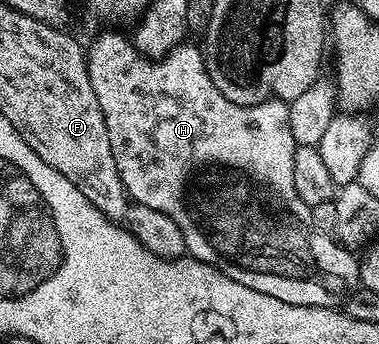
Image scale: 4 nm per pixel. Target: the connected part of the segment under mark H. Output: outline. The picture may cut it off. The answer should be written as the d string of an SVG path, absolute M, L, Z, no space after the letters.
M103 31L85 47L87 56L87 72L93 85L93 93L97 93L97 101L101 105L101 113L105 117L105 125L109 133L109 149L113 149L113 161L117 165L117 173L121 177L123 187L134 202L149 205L149 209L157 209L177 221L177 229L185 233L186 254L202 263L213 265L225 277L233 277L233 281L241 281L241 285L249 285L249 289L257 289L257 293L269 293L269 297L277 297L277 301L285 301L289 305L305 305L306 307L335 307L337 301L346 300L352 291L360 286L360 260L351 255L352 252L336 241L330 234L311 235L312 208L299 198L295 188L295 148L297 146L293 133L290 132L290 109L282 99L274 97L254 103L253 105L237 105L213 85L213 77L209 77L207 64L203 62L203 53L198 46L177 45L162 59L149 59L135 48L134 42L115 31Z

